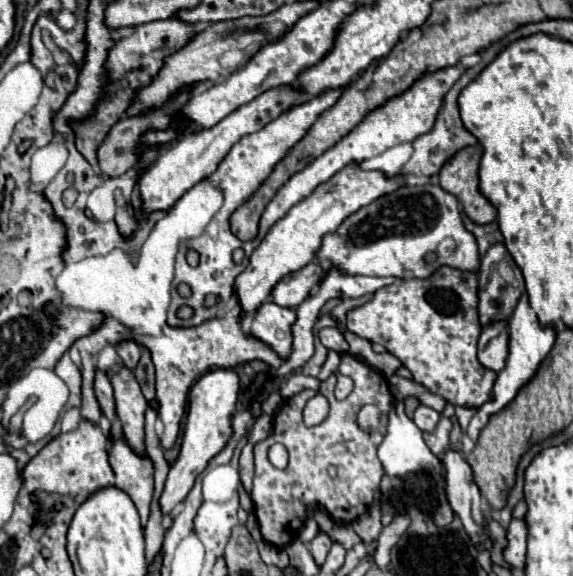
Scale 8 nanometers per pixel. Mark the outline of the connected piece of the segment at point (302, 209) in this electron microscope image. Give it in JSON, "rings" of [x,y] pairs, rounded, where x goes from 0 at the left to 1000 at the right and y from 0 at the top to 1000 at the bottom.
{"rings":[[[611,285],[600,295],[593,295],[586,306],[579,306],[572,316],[558,319],[534,347],[510,358],[506,368],[471,396],[464,413],[440,438],[429,469],[408,490],[408,507],[415,514],[422,549],[443,542],[457,524],[464,524],[471,503],[482,497],[489,483],[545,455],[551,448],[565,406],[583,403],[625,361],[653,351],[656,344],[677,333],[688,333],[698,319],[702,319],[702,306],[677,309],[667,299],[639,299],[628,292],[628,285]]]}

